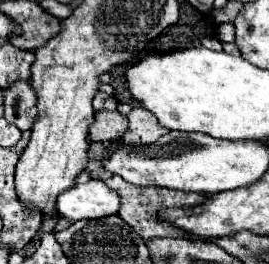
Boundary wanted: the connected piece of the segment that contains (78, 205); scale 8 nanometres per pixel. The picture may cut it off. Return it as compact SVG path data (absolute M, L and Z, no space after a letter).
M90 179L84 185L76 185L58 197L58 213L64 219L102 219L118 213L120 199L104 181Z

